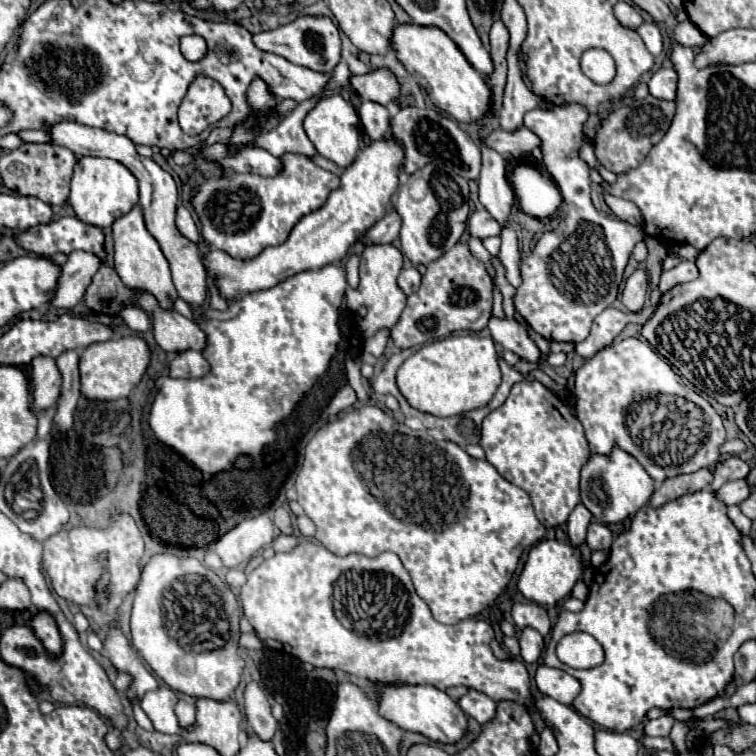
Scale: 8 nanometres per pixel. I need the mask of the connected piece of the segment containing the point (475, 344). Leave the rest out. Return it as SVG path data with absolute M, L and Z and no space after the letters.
M470 333L450 335L420 347L402 363L396 379L398 389L414 409L436 417L452 417L488 405L502 381L494 341Z

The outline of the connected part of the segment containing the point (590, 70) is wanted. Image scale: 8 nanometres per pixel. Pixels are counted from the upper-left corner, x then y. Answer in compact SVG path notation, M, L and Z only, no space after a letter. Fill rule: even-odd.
M588 49L582 55L582 71L598 85L606 85L614 79L616 67L608 51L604 49Z

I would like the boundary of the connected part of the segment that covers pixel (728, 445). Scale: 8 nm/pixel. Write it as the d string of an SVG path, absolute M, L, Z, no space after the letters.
M740 439L727 440L720 448L720 453L739 454L746 449L746 445Z

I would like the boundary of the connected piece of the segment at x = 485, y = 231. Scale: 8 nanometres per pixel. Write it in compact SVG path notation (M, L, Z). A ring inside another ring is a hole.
M476 209L468 219L468 231L472 237L486 239L490 235L498 235L500 225L490 217L490 213L486 209Z

